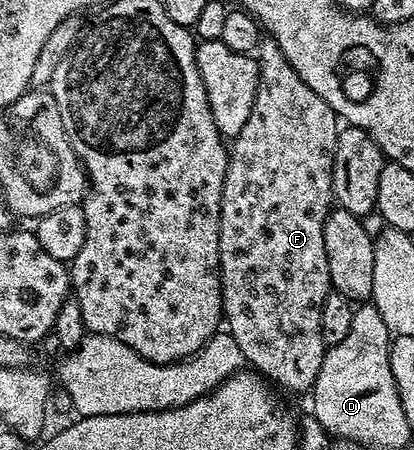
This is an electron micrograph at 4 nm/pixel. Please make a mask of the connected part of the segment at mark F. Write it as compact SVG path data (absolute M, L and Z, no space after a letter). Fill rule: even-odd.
M260 39L257 59L259 61L257 98L253 98L253 110L249 114L249 122L245 122L241 134L237 134L230 141L225 186L221 190L221 202L219 203L219 281L223 295L223 320L226 331L231 333L237 346L241 346L244 361L254 371L280 389L283 387L288 388L291 392L307 394L315 387L325 351L325 345L321 338L321 306L328 294L333 291L330 282L329 261L325 254L323 224L333 209L335 199L331 183L333 182L335 147L341 131L341 124L335 111L325 102L325 98L313 94L313 90L309 90L309 86L305 86L305 82L301 82L297 70L293 70L293 66L289 66L285 54L281 54L281 46L277 46L275 40Z

